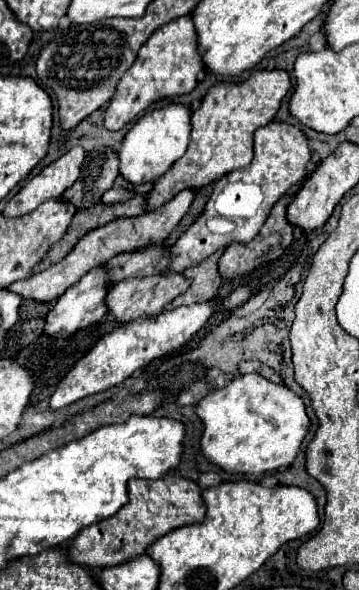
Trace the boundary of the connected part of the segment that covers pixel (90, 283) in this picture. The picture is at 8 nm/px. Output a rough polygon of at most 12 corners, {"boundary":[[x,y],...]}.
{"boundary":[[104,268],[70,286],[46,316],[50,338],[68,338],[106,314]]}

